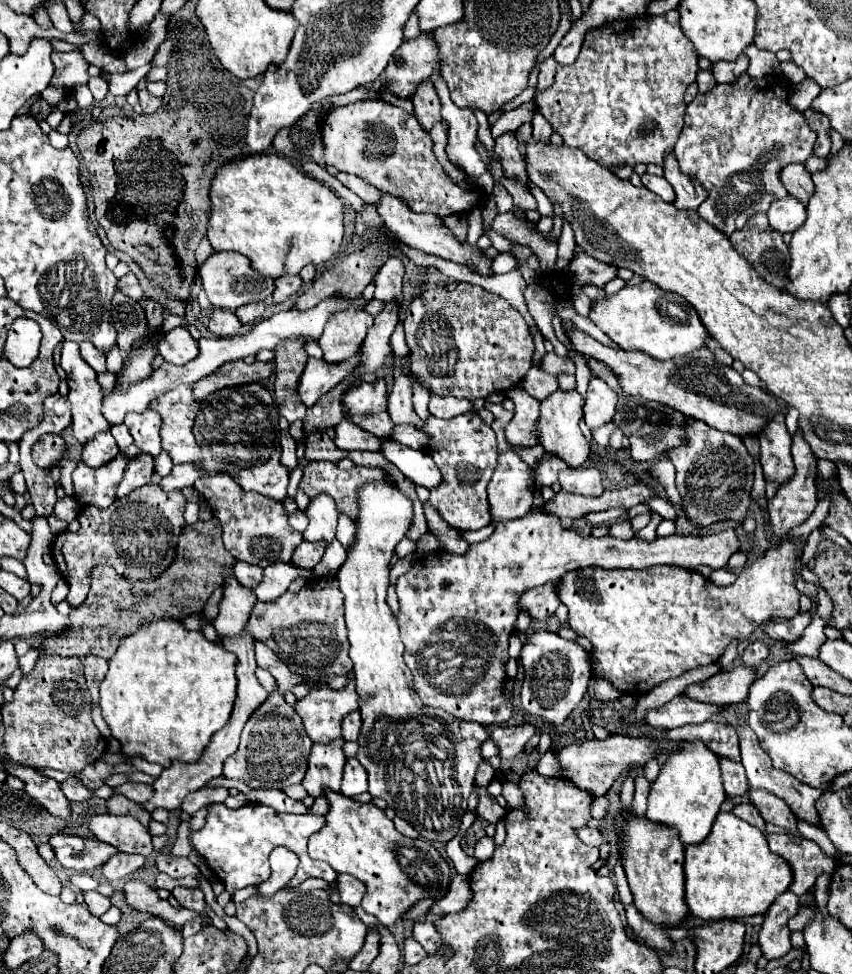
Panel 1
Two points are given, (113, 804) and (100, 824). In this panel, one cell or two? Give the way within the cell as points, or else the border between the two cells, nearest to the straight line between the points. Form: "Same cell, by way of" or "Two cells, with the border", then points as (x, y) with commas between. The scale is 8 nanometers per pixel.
Two cells, with the border (108, 814), (111, 814), (112, 816), (134, 817), (137, 821), (139, 821), (139, 823), (141, 823), (141, 825), (144, 825), (146, 828), (148, 828)

